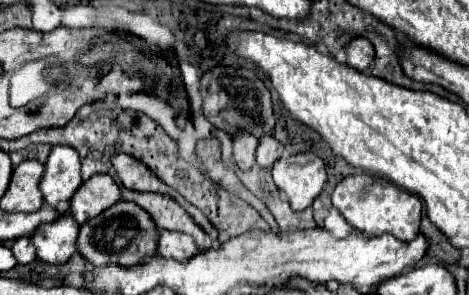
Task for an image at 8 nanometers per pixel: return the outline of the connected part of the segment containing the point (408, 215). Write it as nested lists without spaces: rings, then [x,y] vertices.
[[[353,174],[343,178],[333,190],[333,206],[353,228],[367,232],[369,236],[393,234],[397,240],[403,242],[409,242],[417,236],[423,208],[421,200],[415,194],[369,174]]]

